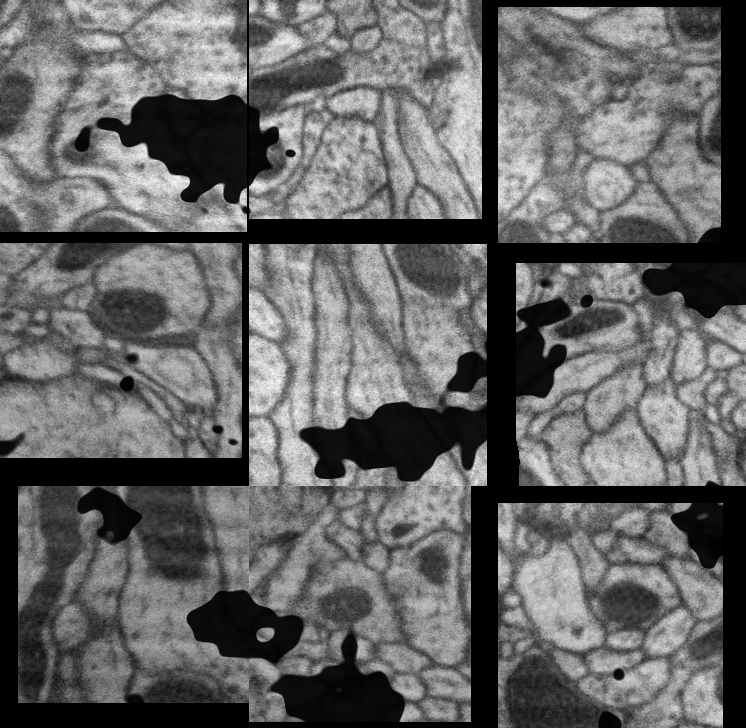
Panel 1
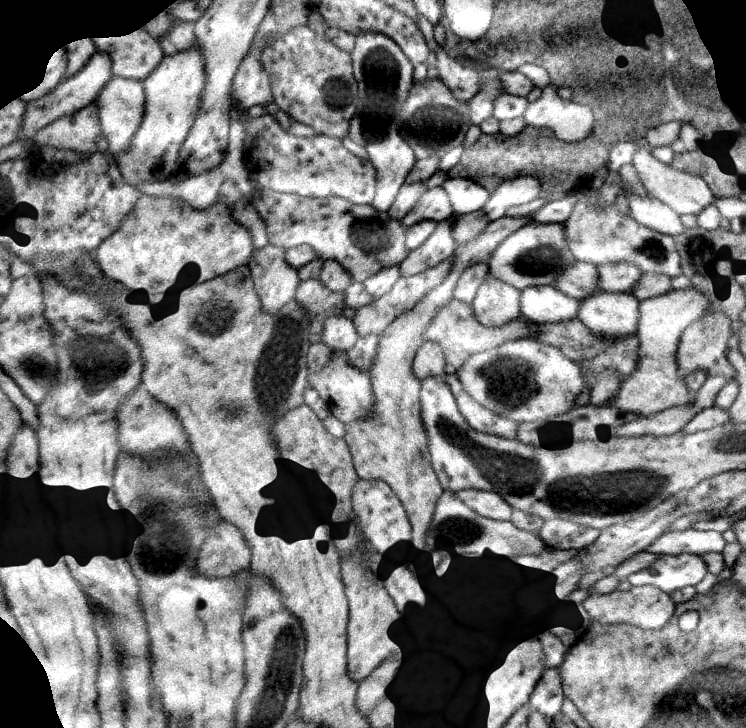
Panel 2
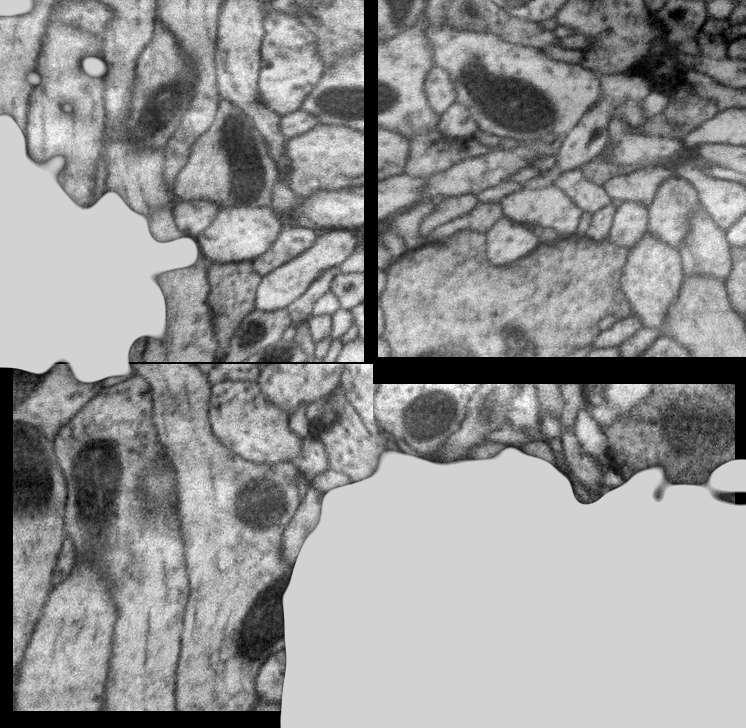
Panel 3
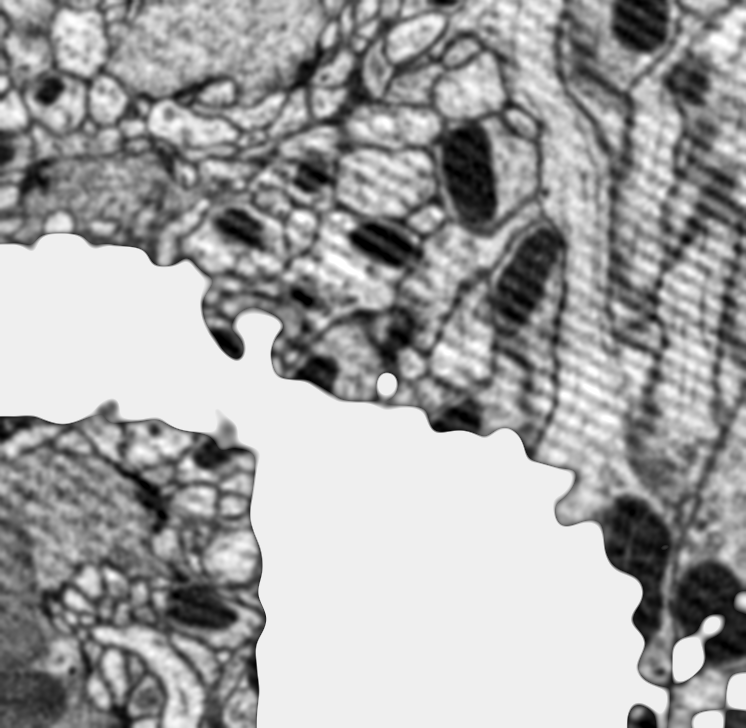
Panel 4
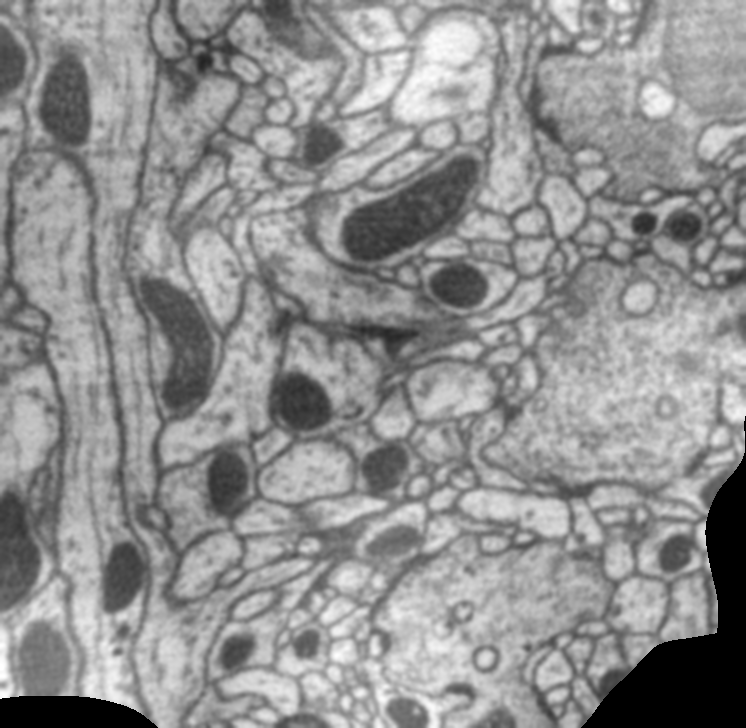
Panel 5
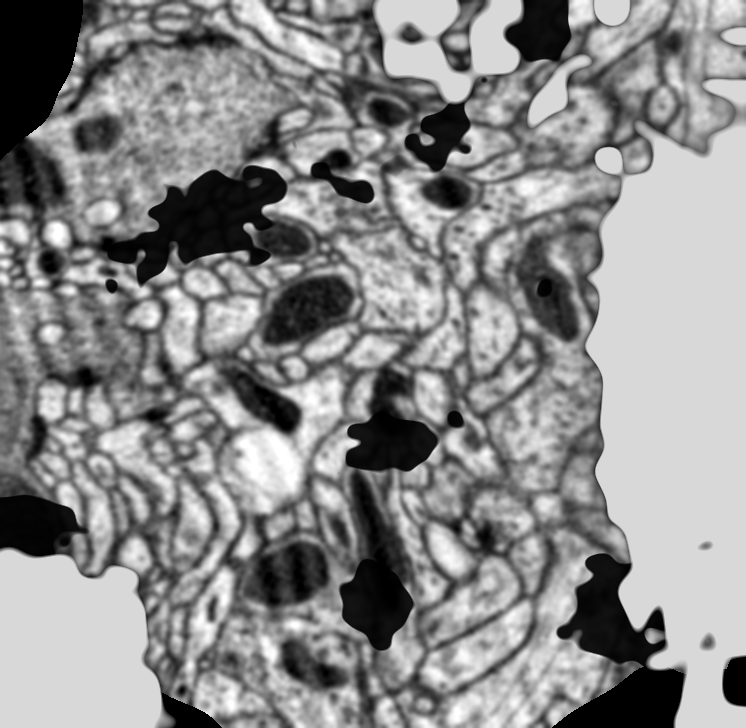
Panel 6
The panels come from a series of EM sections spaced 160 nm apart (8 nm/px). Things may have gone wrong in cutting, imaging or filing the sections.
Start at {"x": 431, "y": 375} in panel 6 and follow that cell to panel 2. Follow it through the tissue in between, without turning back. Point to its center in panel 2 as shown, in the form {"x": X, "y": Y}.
{"x": 379, "y": 314}

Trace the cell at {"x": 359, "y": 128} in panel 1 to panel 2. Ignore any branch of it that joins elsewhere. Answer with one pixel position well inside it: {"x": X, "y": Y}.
{"x": 594, "y": 484}

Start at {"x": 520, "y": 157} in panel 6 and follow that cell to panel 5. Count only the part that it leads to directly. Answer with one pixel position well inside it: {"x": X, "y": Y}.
{"x": 277, "y": 442}

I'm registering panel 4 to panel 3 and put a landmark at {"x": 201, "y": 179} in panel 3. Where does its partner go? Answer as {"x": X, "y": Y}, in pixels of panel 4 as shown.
{"x": 506, "y": 167}

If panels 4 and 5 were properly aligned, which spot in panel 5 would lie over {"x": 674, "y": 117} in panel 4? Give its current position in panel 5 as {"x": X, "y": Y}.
{"x": 29, "y": 529}

